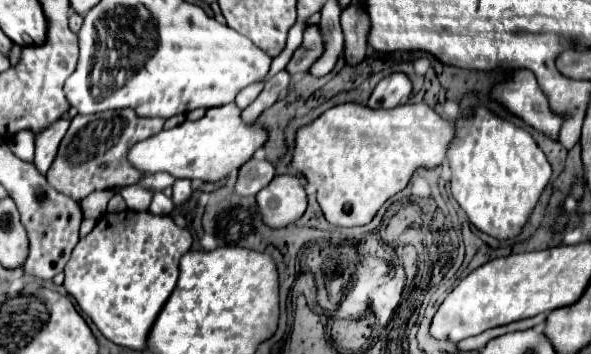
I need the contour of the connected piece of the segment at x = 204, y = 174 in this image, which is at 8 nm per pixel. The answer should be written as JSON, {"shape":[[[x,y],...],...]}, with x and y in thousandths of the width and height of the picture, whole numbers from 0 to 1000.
{"shape":[[[398,288],[381,299],[364,299],[347,316],[343,333],[289,362],[272,367],[269,379],[232,401],[218,418],[215,452],[218,463],[235,480],[239,492],[262,492],[283,486],[296,503],[320,503],[320,508],[343,508],[343,514],[367,514],[377,497],[391,492],[394,480],[408,475],[438,412],[445,412],[452,379],[442,350],[418,356],[404,328],[404,299]]]}

